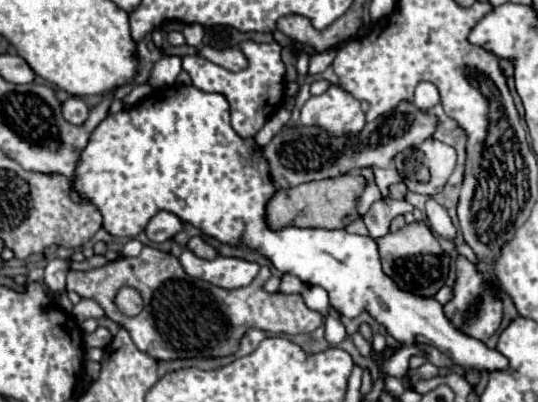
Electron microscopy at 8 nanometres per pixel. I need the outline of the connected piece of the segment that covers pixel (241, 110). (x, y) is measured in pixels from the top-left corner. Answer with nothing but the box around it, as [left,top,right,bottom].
[183,41,285,137]

